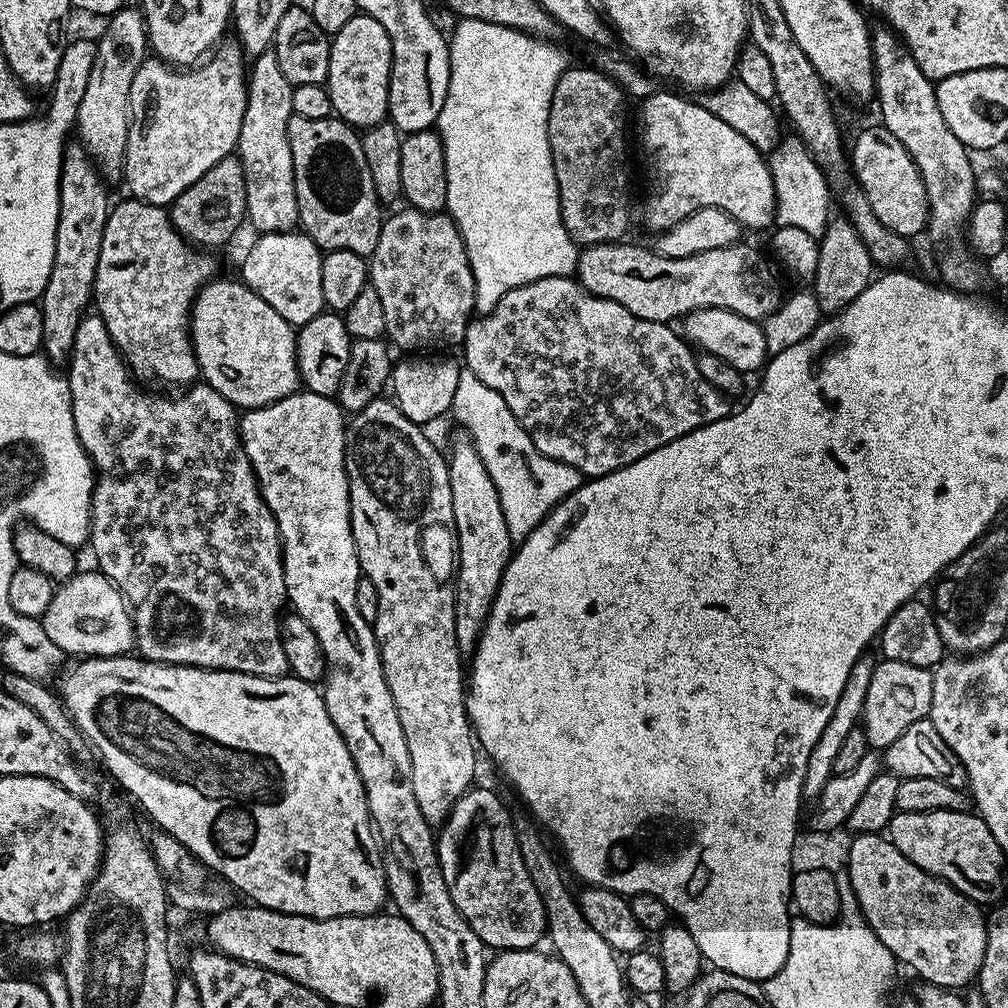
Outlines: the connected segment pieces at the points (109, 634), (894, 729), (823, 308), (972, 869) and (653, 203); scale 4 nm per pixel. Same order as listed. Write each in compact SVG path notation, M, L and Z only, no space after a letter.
M99 570L77 571L53 591L52 601L42 618L50 642L72 658L123 656L133 651L136 627L119 588Z
M881 659L870 678L870 690L866 690L866 706L862 717L862 727L868 747L872 750L889 748L914 722L927 717L932 705L932 672L927 668L906 666L906 662Z
M832 218L824 235L819 237L818 266L812 275L810 284L818 306L823 315L836 315L850 302L862 294L862 290L874 279L874 265L870 258L870 250L866 250L866 242L858 234L858 230L847 218Z
M971 811L896 812L888 824L886 836L910 862L932 876L939 876L981 906L991 905L1005 895L1005 853L1001 852L986 822Z
M659 90L642 100L639 105L640 120L644 123L644 148L656 167L649 186L648 201L644 204L644 224L653 228L653 233L667 232L678 226L682 218L713 206L724 206L727 200L740 200L738 219L745 229L773 227L776 218L774 178L771 177L769 161L765 153L759 152L737 130L716 118L709 110L696 104L695 99L675 96L672 92Z

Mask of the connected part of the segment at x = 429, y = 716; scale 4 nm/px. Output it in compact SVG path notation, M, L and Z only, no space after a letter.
M381 398L370 402L370 406L366 406L362 411L355 413L347 421L346 431L348 434L348 447L344 450L344 461L346 462L346 474L348 475L348 493L350 494L350 526L354 534L354 546L358 554L358 562L360 563L360 571L363 575L370 578L370 582L374 582L374 590L378 590L378 618L374 625L376 633L376 644L380 648L380 661L384 667L384 681L386 686L390 686L390 694L394 698L394 706L398 710L398 722L402 722L402 734L406 734L406 750L410 750L410 770L414 774L414 798L418 798L418 810L422 810L422 818L426 818L426 822L433 826L443 825L448 816L452 813L453 806L458 802L458 798L462 798L468 792L468 789L473 787L476 776L476 752L478 756L478 745L476 737L472 730L472 724L468 720L468 708L464 705L464 697L466 695L466 668L460 665L462 653L458 645L456 645L456 631L454 630L454 598L456 597L456 589L454 587L454 569L458 559L456 554L456 523L454 522L454 510L452 509L452 491L450 490L450 478L448 477L448 461L445 453L439 452L434 445L428 441L428 436L424 433L425 429L421 425L406 418L406 414L402 412L398 404L391 399Z

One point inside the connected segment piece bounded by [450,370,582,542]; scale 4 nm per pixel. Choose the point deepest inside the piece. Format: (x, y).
(529, 485)

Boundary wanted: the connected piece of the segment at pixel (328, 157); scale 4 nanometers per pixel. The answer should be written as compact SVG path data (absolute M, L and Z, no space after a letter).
M293 116L288 123L290 154L294 158L294 190L298 198L299 227L324 252L350 250L365 258L371 257L378 246L378 234L382 223L382 205L374 190L374 181L366 166L366 154L362 154L362 142L357 129L339 118L302 118Z

